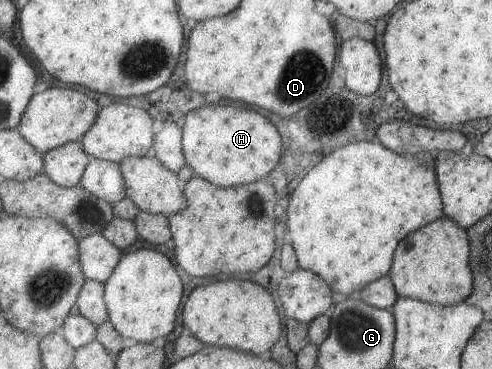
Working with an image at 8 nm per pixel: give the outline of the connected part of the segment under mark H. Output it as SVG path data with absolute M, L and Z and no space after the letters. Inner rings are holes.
M201 106L185 116L183 151L197 175L221 187L265 180L282 160L284 143L278 127L256 110L236 106Z

